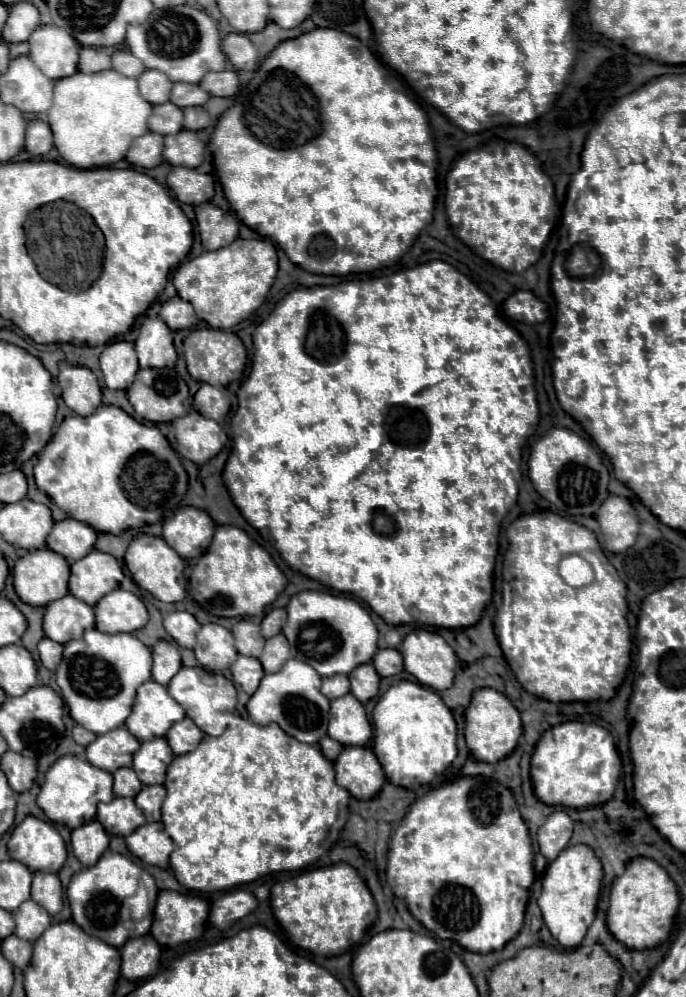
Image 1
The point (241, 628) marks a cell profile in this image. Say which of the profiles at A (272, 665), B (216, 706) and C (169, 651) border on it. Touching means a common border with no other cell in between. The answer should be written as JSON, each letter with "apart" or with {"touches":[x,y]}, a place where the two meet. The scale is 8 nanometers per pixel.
{"A":{"touches":[262,648]},"B":"apart","C":"apart"}

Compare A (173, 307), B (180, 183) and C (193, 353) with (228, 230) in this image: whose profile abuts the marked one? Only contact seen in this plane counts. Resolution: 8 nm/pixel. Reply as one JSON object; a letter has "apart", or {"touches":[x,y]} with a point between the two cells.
{"A":"apart","B":{"touches":[202,202]},"C":"apart"}

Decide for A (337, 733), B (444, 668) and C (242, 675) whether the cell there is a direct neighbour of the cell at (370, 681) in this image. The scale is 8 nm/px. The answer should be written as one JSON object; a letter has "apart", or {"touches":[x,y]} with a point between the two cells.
{"A":{"touches":[355,698]},"B":"apart","C":"apart"}

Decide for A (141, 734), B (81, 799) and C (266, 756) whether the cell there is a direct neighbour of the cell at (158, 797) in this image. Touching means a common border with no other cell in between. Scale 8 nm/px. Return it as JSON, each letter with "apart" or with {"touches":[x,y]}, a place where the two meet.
{"A":"apart","B":"apart","C":{"touches":[163,802]}}

